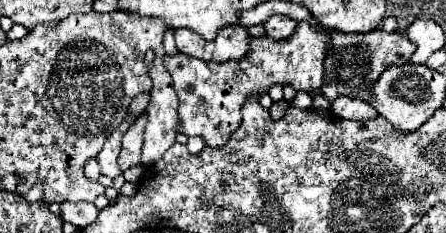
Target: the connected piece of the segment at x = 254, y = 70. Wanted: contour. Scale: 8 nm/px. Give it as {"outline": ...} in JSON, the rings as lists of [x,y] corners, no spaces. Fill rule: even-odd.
{"outline":[[[307,21],[297,25],[297,31],[293,37],[285,41],[273,41],[269,37],[253,39],[251,41],[251,53],[243,57],[241,61],[227,61],[227,63],[215,63],[215,61],[201,61],[185,53],[177,53],[173,57],[165,57],[165,69],[173,77],[175,93],[179,97],[179,125],[177,131],[185,135],[199,135],[207,141],[209,147],[221,147],[229,141],[229,135],[239,127],[241,123],[241,105],[249,95],[261,95],[271,85],[293,85],[297,91],[317,91],[323,85],[323,61],[327,57],[327,45],[331,45],[331,33],[327,31],[313,31]]]}

